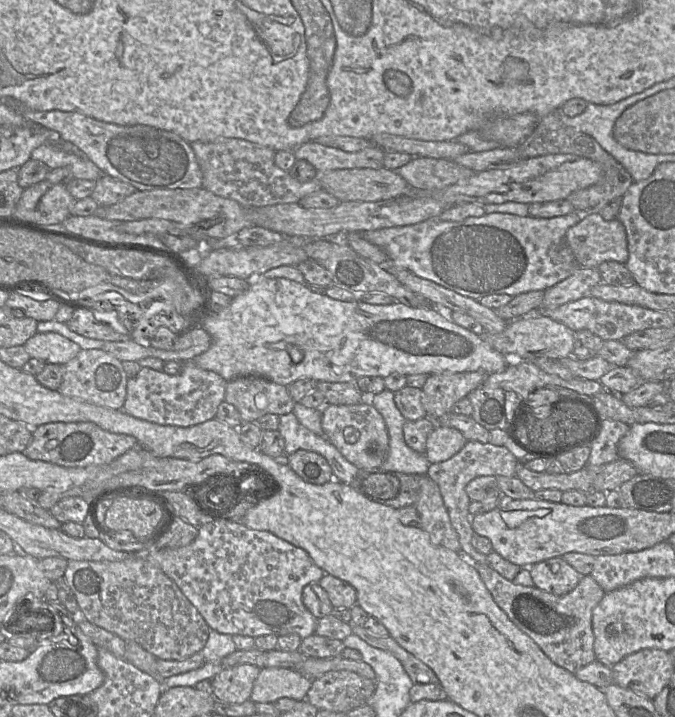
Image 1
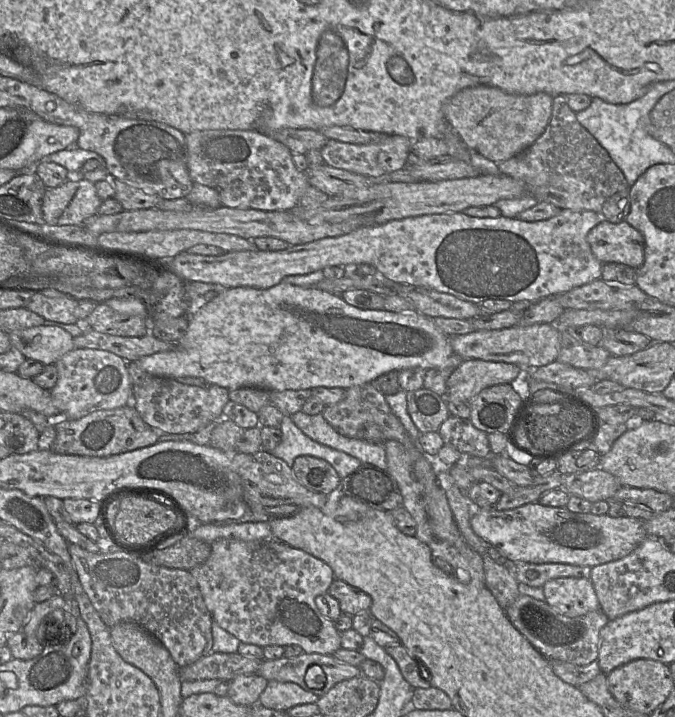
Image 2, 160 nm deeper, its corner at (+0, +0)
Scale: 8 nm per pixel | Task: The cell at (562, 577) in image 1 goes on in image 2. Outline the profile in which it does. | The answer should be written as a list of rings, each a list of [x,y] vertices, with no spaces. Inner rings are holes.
[[[562,577],[543,585],[545,601],[568,617],[583,616],[601,609],[590,578]]]

